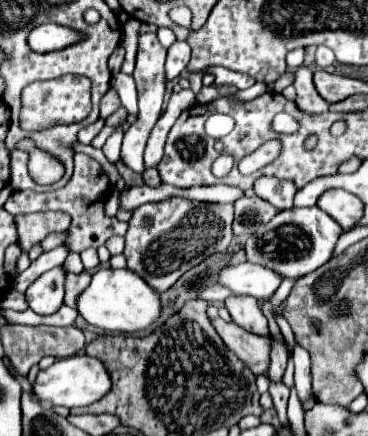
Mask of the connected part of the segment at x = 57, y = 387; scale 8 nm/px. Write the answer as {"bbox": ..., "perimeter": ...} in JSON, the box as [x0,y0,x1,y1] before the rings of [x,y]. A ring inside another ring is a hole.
{"bbox":[32,354,112,408],"perimeter":[[[76,354],[70,358],[56,360],[50,368],[40,370],[32,390],[34,390],[36,398],[44,404],[74,408],[74,406],[88,406],[88,404],[94,404],[96,400],[104,398],[112,390],[112,384],[110,384],[110,374],[102,360],[96,360],[86,354]]]}

